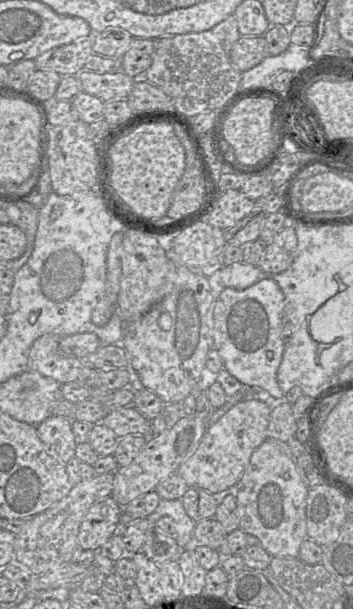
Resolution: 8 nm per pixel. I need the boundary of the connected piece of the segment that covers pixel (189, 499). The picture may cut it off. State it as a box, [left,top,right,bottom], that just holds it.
[181,487,230,522]

